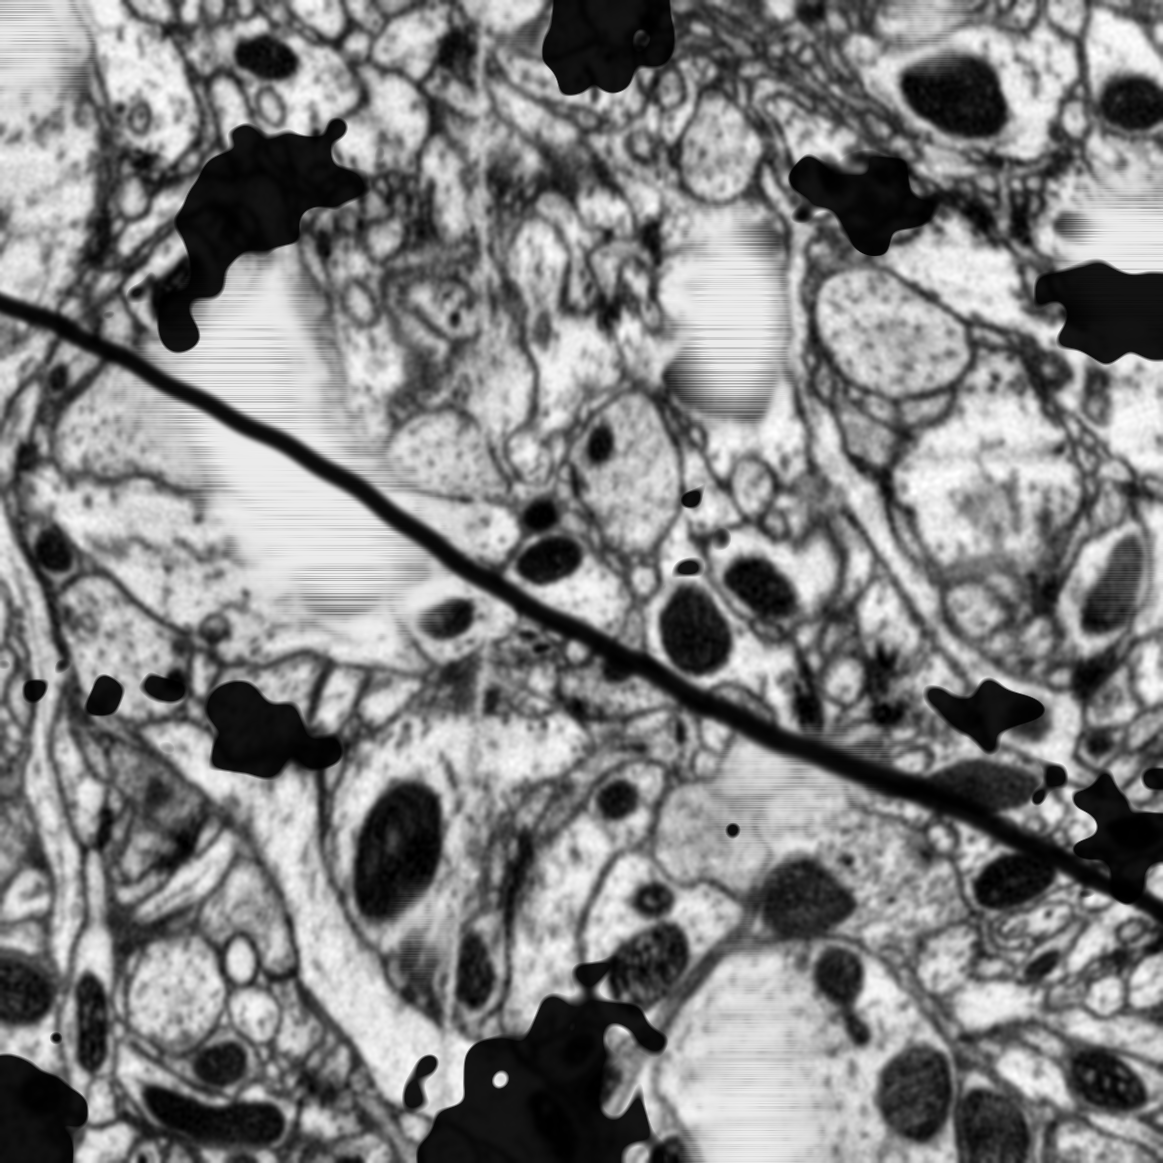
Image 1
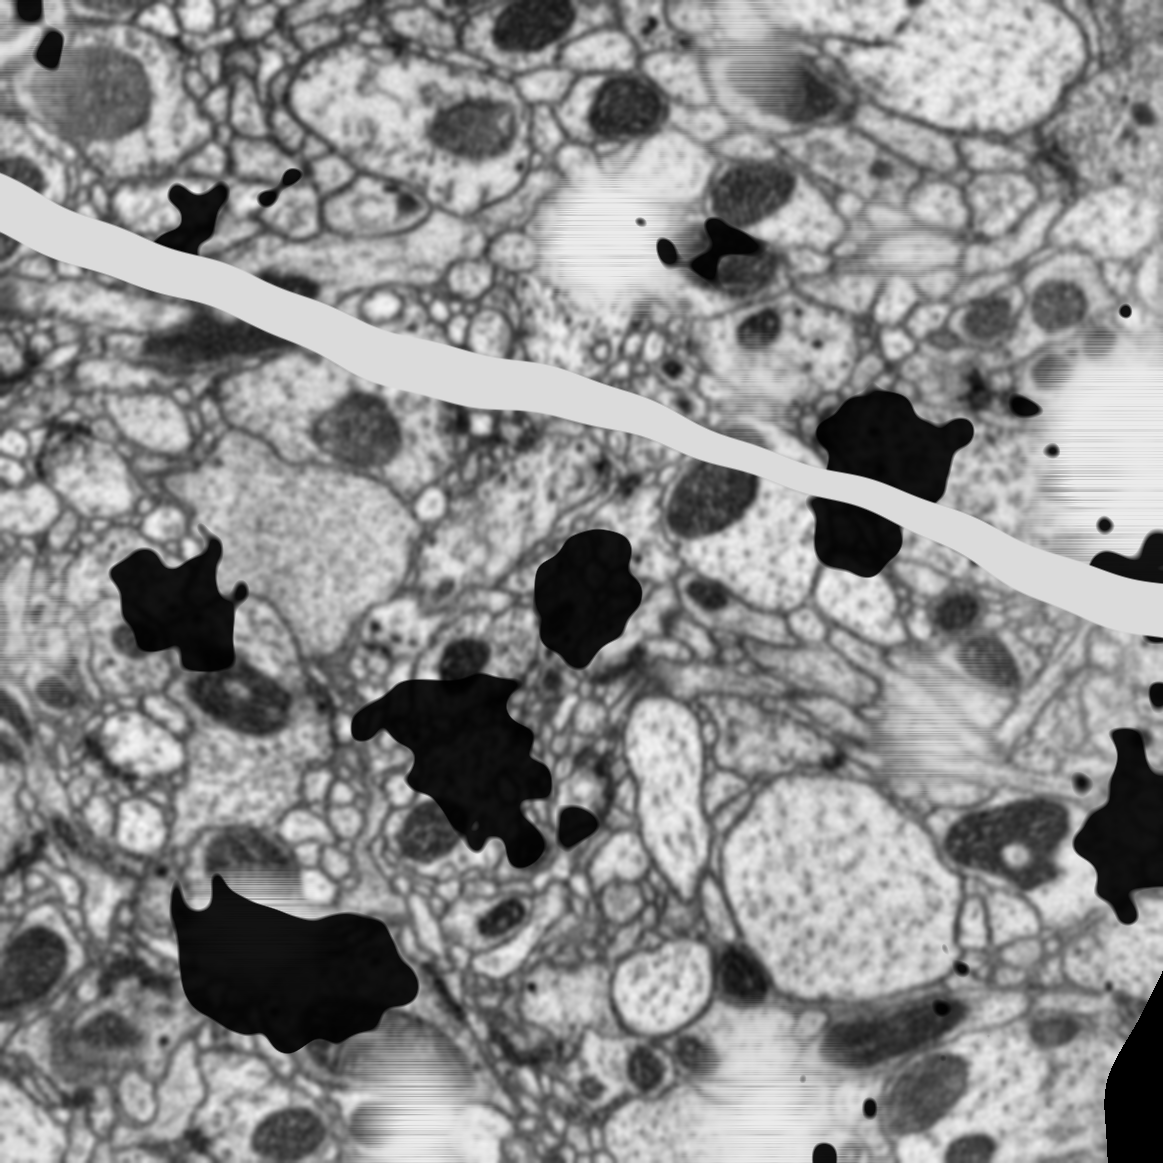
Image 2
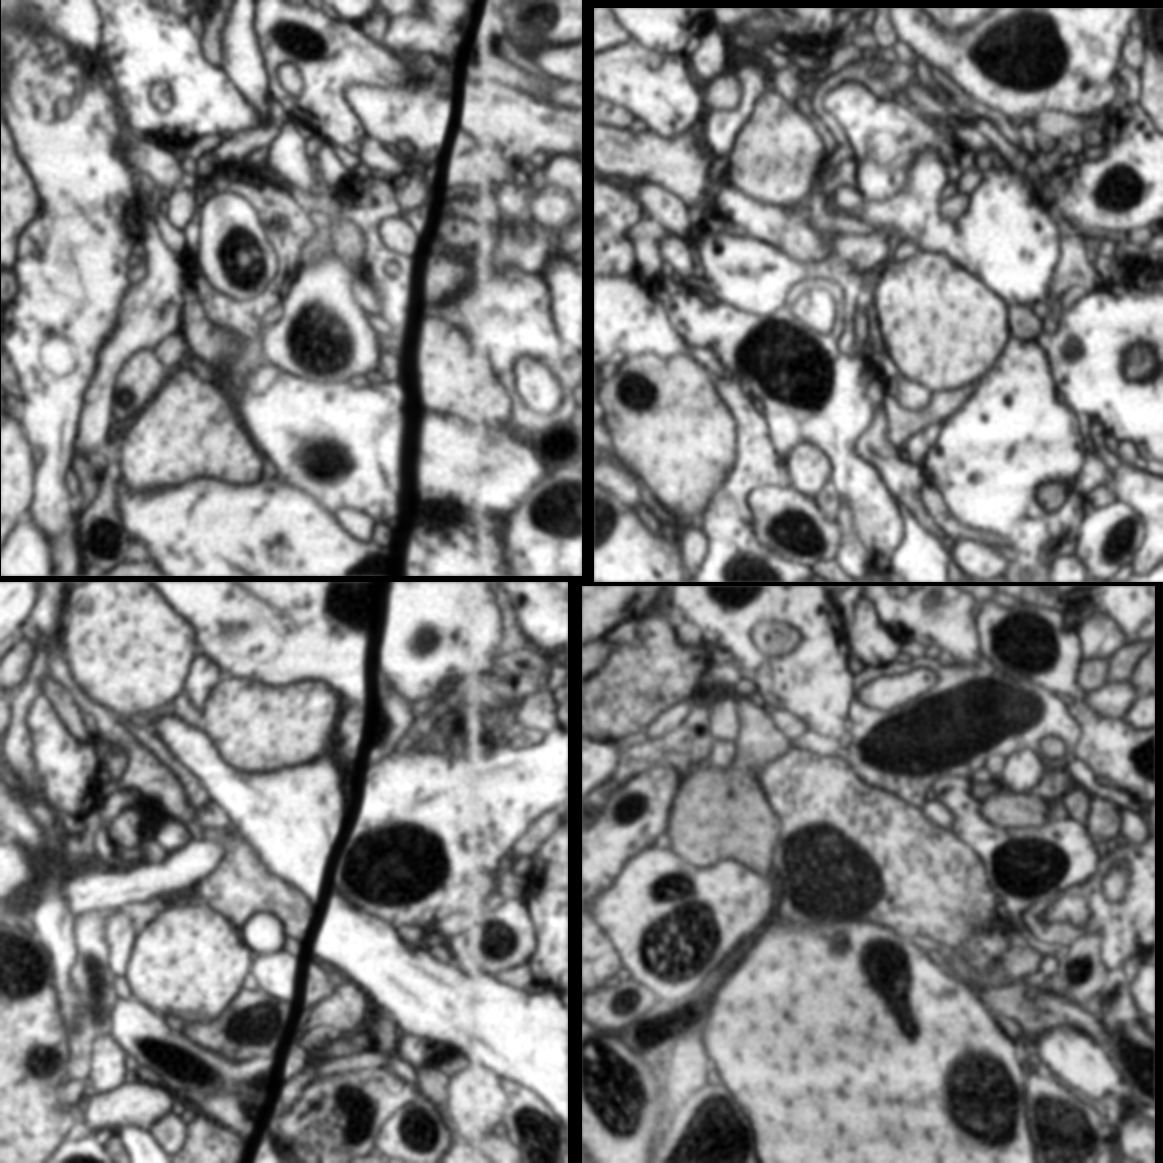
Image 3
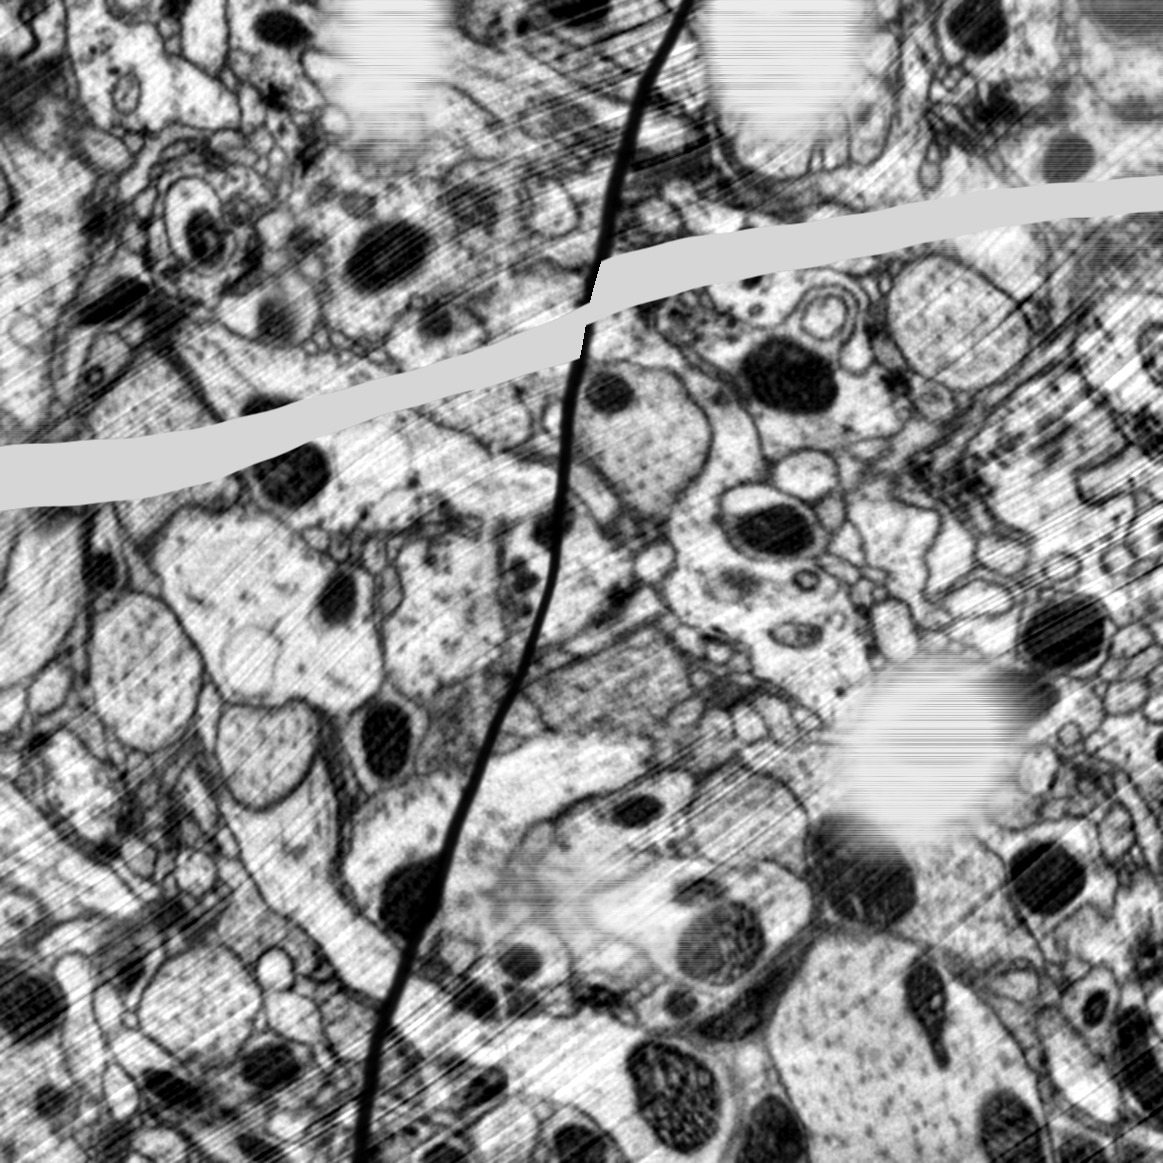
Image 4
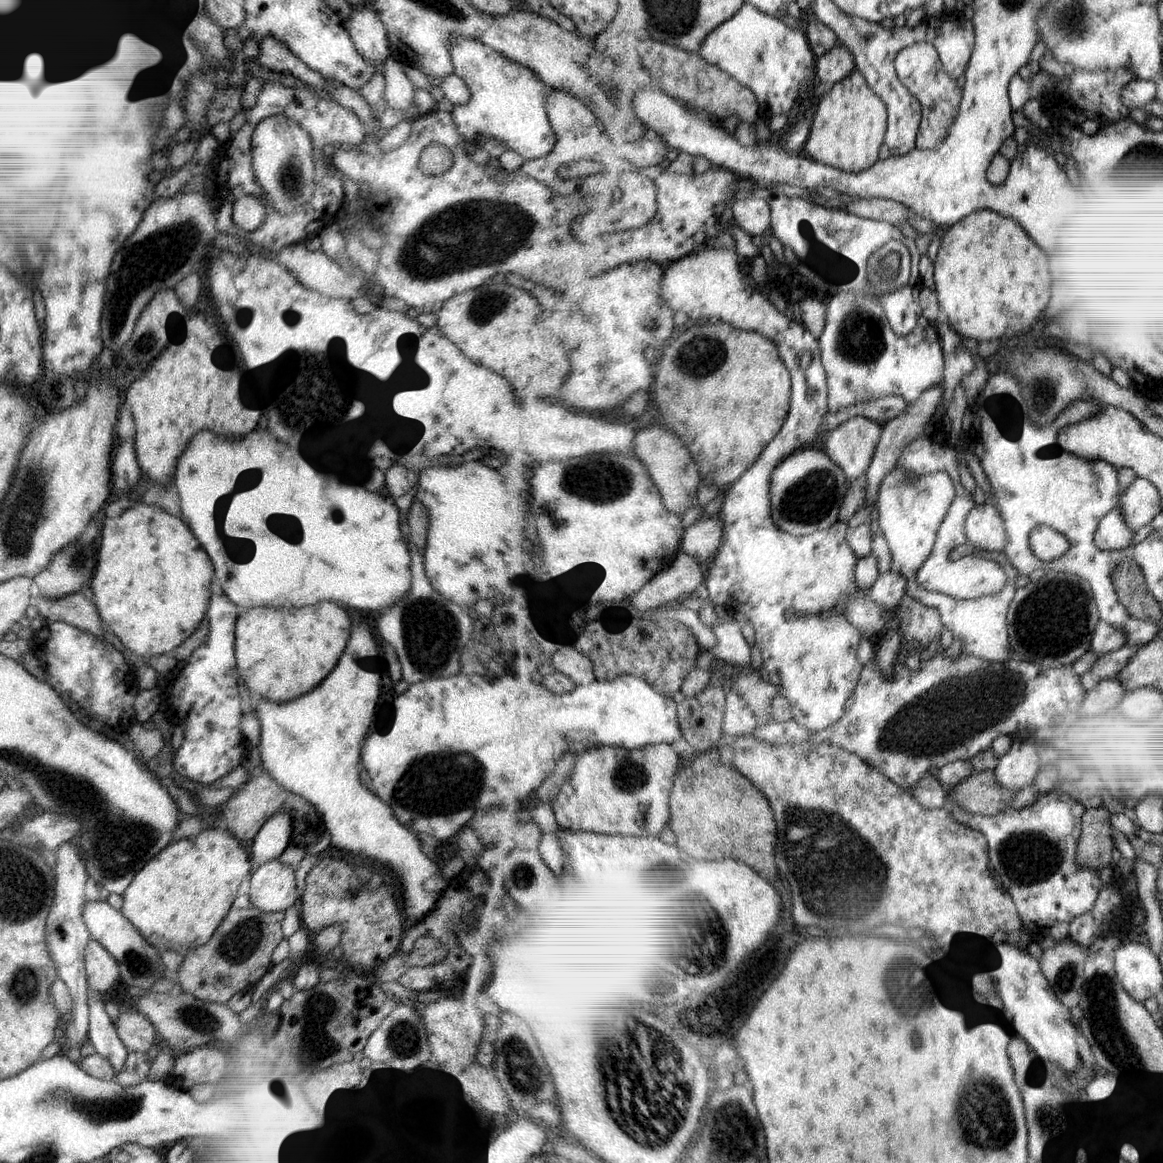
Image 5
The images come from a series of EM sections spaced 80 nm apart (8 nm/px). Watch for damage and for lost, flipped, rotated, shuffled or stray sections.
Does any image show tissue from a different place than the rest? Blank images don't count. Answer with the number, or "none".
2

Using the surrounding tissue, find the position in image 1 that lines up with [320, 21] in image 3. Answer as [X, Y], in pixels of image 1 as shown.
[302, 45]

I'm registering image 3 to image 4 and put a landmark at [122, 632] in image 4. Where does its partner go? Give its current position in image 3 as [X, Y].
[100, 602]

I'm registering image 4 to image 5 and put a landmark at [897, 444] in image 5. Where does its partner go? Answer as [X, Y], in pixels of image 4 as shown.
[868, 483]

